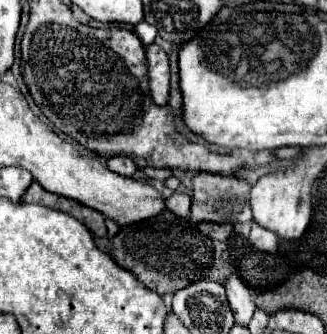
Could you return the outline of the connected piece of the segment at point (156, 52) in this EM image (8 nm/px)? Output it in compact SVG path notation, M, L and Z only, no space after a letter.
M157 44L147 46L145 54L147 54L149 88L151 88L153 102L159 104L159 106L167 106L167 102L169 102L169 88L171 88L169 56Z

